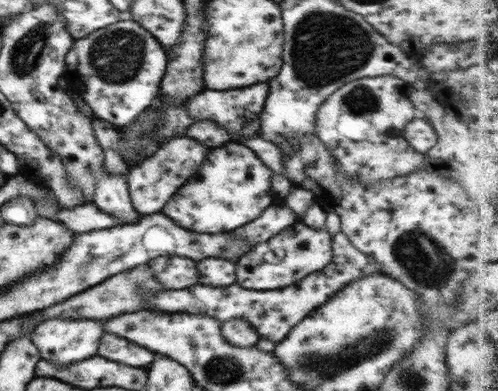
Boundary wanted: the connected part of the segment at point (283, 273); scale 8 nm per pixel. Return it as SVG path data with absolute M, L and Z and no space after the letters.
M297 220L267 242L258 244L236 264L236 280L248 290L276 290L294 285L307 274L328 266L333 259L331 236L326 230L314 230Z

